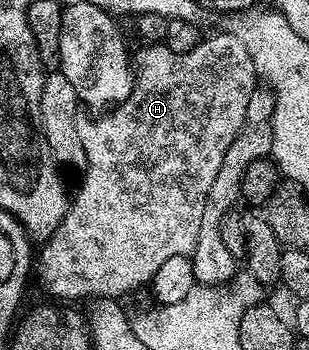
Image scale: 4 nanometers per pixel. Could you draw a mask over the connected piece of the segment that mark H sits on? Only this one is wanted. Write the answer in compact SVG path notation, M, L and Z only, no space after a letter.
M222 32L222 34L217 34L214 38L206 37L201 43L199 43L195 48L191 48L191 52L171 52L171 48L167 48L163 44L145 44L140 47L142 50L135 54L135 73L133 76L133 93L131 95L131 100L126 100L123 102L118 102L116 106L112 107L108 112L102 116L98 122L93 122L88 126L88 124L82 125L81 135L83 136L83 148L87 152L87 160L83 167L83 173L85 173L85 179L81 182L81 187L77 190L77 195L74 193L72 195L71 201L69 203L69 211L65 213L65 218L61 222L61 229L58 233L51 235L47 241L44 243L45 246L41 250L41 255L36 255L35 258L35 274L37 270L37 282L50 294L50 299L61 300L57 298L85 298L88 294L93 295L99 300L117 300L122 296L120 294L129 294L132 290L137 290L141 285L152 283L155 272L159 272L159 268L163 268L163 264L166 260L171 260L172 258L184 258L193 253L193 249L196 246L196 238L199 236L199 224L202 223L203 206L207 201L207 194L211 189L211 184L215 181L215 176L218 175L219 166L223 161L223 156L227 153L227 148L230 147L231 142L235 136L239 135L239 130L243 126L243 118L246 115L247 102L251 99L251 94L253 90L258 89L259 79L257 77L257 69L253 67L253 58L247 52L247 44L243 44L243 40L239 40L239 36L228 32Z

